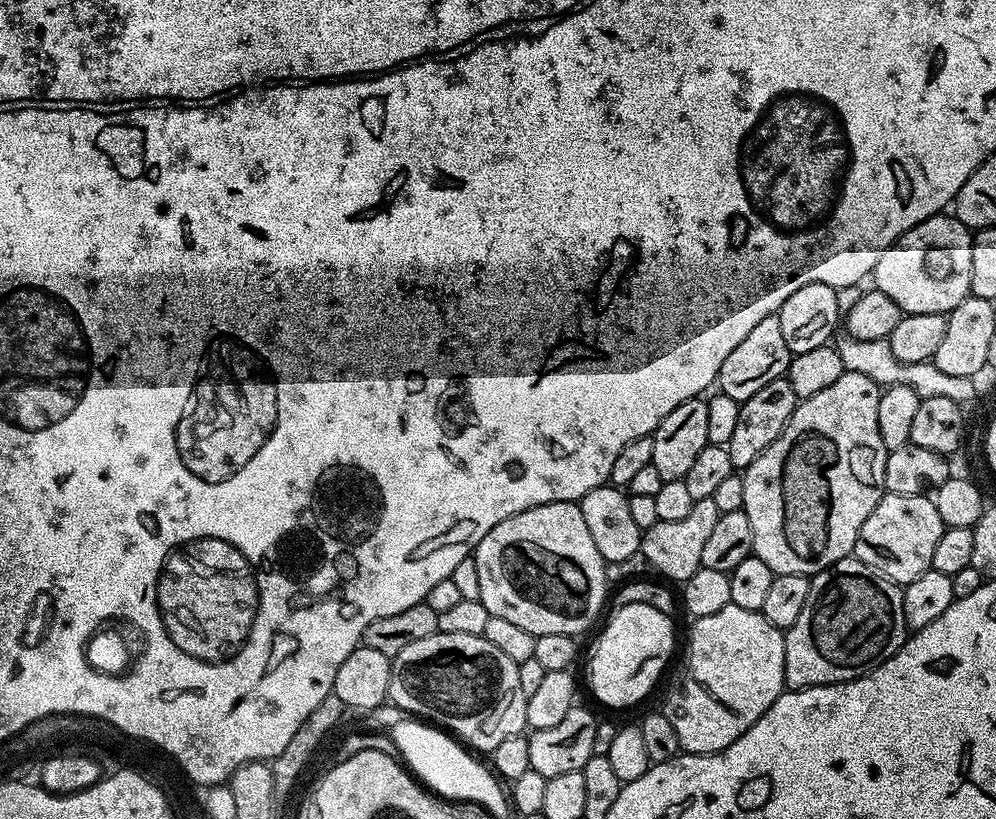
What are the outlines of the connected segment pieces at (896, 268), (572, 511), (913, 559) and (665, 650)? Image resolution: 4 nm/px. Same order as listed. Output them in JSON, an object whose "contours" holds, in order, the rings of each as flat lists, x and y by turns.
{"contours":[[[955,215,926,218,881,252,874,273,875,291,894,298,904,314,945,314,952,312,972,291,970,258,973,233]],[[570,500,550,502,542,506,527,508,502,522,498,522,498,526,494,526,494,530,490,530,490,534,486,534,486,538,482,538,482,542,478,542,474,559,478,566,479,600,486,606,489,616,506,618,511,623,517,624,522,630,526,630,536,637,542,634,566,634,567,636,579,637,581,635,580,632,586,631,595,622,596,615,599,614,600,607,604,604,604,595,608,592,607,570,609,571,609,569,606,567,602,554,598,554,598,546,594,546,594,538,590,535,590,530,586,526,586,518,582,518,582,510,579,503]],[[888,492,878,506,874,506,870,518,862,522,854,549,855,559,866,562,866,566,878,570,887,580,901,586,909,584,918,578,918,574,931,568,934,546,938,546,938,538,942,538,945,527,931,495,907,496]],[[622,605,613,612,588,652,588,688,598,703,608,708,628,708,646,699,659,682,672,656,676,632,672,629,673,617,654,610,654,606]]]}

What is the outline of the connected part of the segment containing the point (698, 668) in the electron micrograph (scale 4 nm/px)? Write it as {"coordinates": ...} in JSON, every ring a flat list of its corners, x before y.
{"coordinates":[[732,603,726,605,722,610,718,610,718,614,706,614,699,617,693,624,696,625,693,626,692,637,688,640,688,677,685,678,684,685,680,688,680,696,673,698,672,709,667,709,666,715,668,721,674,726,674,734,678,734,681,749,688,754,707,756,709,752,726,750,726,746,730,746,735,740,742,738,742,734,746,734,746,730,750,726,754,726,754,722,758,722,758,718,762,718,762,714,766,714,766,710,770,710,770,706,778,699,780,693,785,691,784,632,774,627,764,616,763,611,742,610,742,606,734,606]]}

